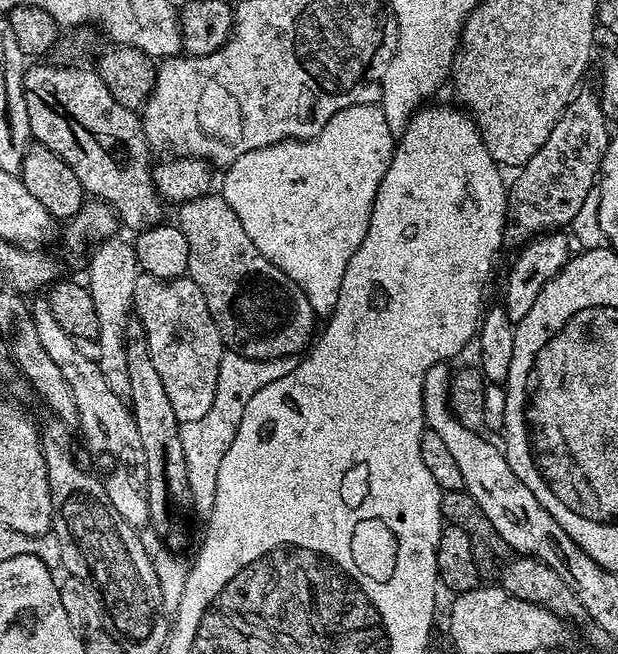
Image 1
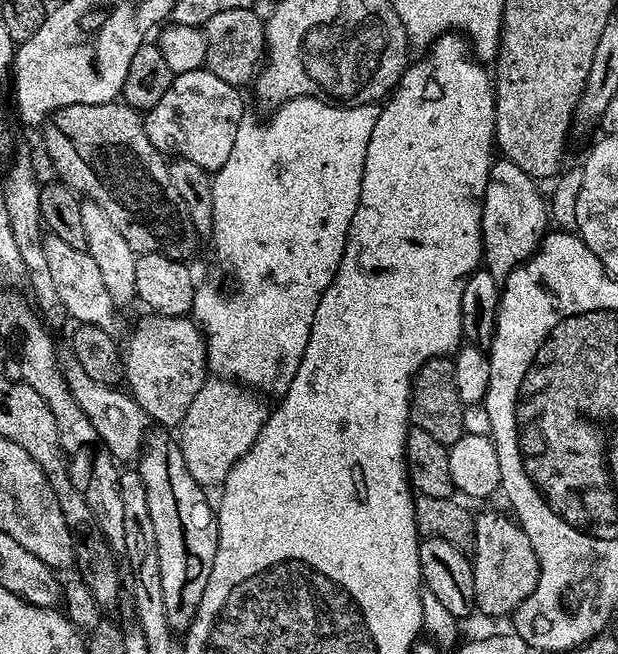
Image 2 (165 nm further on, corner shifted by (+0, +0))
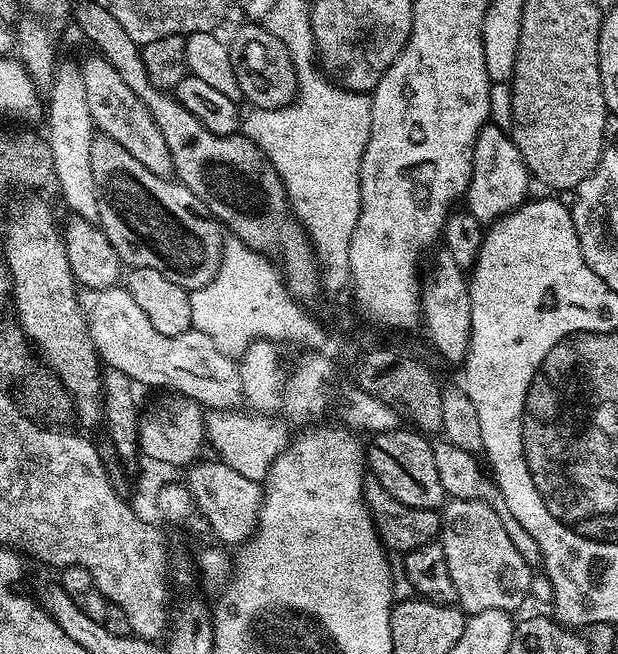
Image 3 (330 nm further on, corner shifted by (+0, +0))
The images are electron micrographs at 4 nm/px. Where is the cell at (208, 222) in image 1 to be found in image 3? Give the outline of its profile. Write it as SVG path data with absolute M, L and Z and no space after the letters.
M93 54L80 64L82 83L86 88L87 105L93 116L95 127L105 132L111 143L122 146L131 156L138 158L146 170L165 178L173 175L170 147L166 144L162 130L159 129L150 110L139 100L138 95L122 82L122 77L114 66L101 54Z

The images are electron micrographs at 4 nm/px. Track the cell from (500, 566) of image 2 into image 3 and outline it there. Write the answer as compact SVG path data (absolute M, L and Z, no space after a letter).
M449 499L440 512L438 542L454 578L454 590L459 607L471 614L484 610L502 610L515 613L524 604L532 588L533 565L518 554L510 542L498 511L491 503L481 500Z

